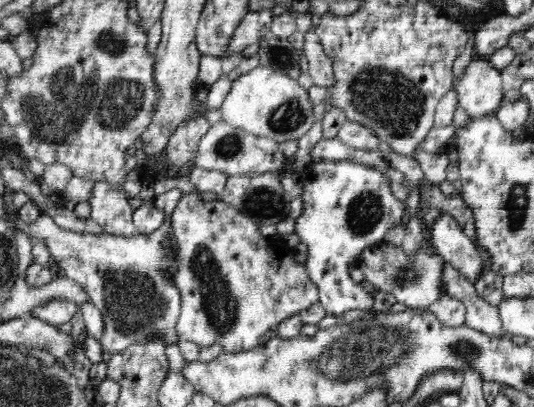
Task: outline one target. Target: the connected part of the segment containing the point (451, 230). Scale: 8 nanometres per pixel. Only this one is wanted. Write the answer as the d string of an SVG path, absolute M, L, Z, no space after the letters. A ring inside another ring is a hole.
M442 211L442 215L434 219L431 232L431 241L439 254L470 283L475 284L486 270L484 259L478 254L474 241L460 229L457 219Z

